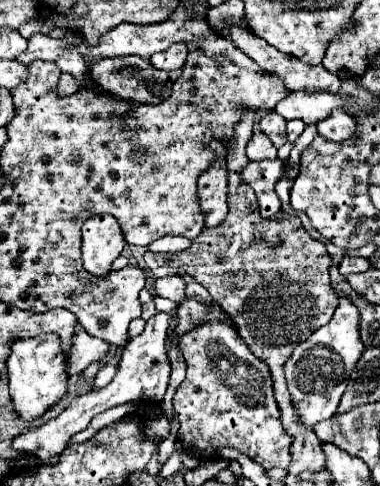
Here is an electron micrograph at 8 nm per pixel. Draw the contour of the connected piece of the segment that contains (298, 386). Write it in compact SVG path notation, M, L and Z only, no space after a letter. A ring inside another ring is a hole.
M340 297L340 305L332 315L328 325L316 329L306 341L302 341L292 357L284 363L284 375L288 377L288 391L292 397L292 405L296 405L296 413L300 413L300 423L314 429L316 423L326 421L338 409L340 397L344 393L344 385L356 361L364 351L364 343L360 341L360 315L350 297Z

